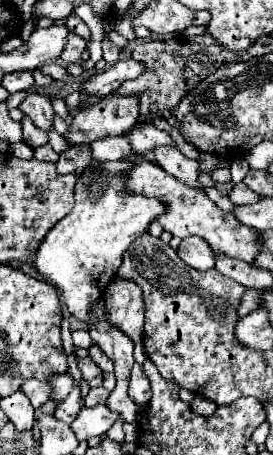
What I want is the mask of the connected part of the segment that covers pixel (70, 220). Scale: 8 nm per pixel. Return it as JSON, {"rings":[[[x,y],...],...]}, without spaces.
{"rings":[[[93,161],[85,167],[75,185],[73,211],[49,231],[37,251],[35,267],[61,291],[67,311],[81,323],[89,323],[89,305],[103,295],[127,247],[149,231],[157,215],[167,211],[159,199],[127,191],[125,183],[131,169],[133,163],[125,161]]]}

